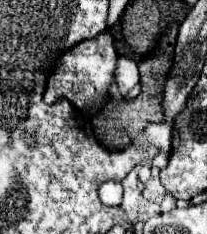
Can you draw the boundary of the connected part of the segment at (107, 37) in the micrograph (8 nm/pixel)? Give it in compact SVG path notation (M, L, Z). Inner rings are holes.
M103 31L93 39L85 39L85 41L77 43L75 47L65 51L63 57L57 59L57 65L47 79L47 87L43 93L45 103L55 103L65 97L79 109L101 105L105 101L107 89L115 77L115 61L117 61L117 53L115 53L113 37L109 31Z

